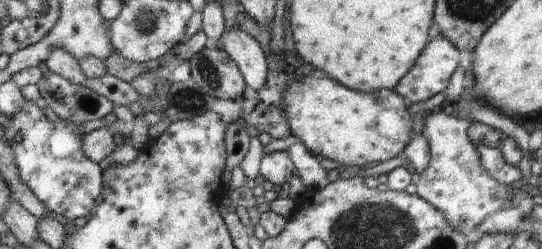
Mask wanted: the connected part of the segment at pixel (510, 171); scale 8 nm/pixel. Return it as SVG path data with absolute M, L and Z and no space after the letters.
M474 143L473 147L479 151L479 157L481 157L481 163L483 163L483 169L489 171L487 175L495 177L499 183L505 183L509 185L515 181L520 180L525 173L513 165L509 165L503 160L503 155L501 155L499 148L487 147L483 143Z

